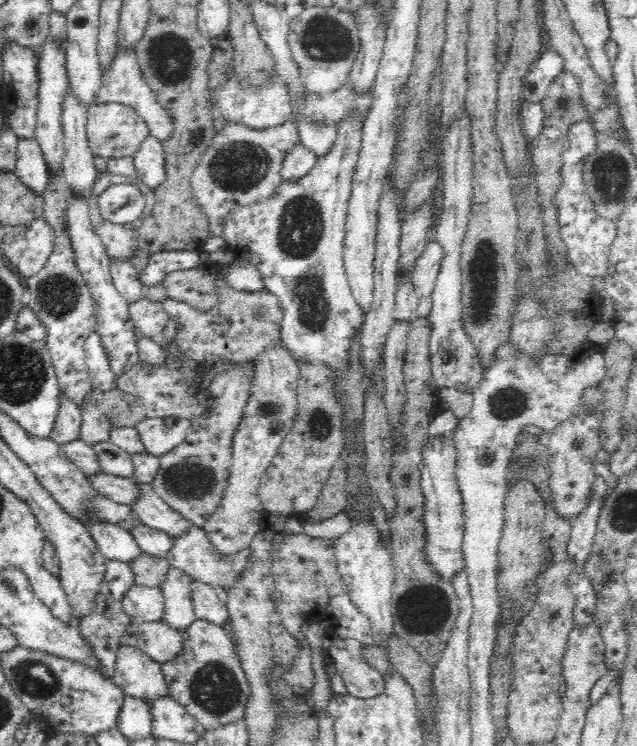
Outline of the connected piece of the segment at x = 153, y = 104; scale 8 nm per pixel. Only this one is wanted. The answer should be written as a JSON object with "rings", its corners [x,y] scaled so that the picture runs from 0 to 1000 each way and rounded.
{"rings":[[[185,56],[187,66],[182,75],[171,86],[173,91],[160,97],[160,115],[151,126],[151,142],[160,142],[163,138],[187,138],[204,142],[226,161],[232,169],[235,181],[254,192],[267,186],[273,178],[273,168],[262,149],[246,137],[242,122],[228,110],[226,102],[217,86],[212,66],[204,63],[192,63]]]}

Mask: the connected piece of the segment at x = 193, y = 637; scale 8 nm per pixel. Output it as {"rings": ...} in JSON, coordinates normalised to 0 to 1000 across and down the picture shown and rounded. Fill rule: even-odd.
{"rings":[[[317,830],[305,831],[290,845],[286,874],[275,883],[253,889],[267,934],[323,977],[383,964],[394,924],[361,854],[347,839]]]}

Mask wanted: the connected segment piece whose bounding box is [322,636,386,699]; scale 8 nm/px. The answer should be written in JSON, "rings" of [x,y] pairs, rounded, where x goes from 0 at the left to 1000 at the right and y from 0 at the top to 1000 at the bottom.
{"rings":[[[507,855],[505,871],[542,914],[546,932],[557,937],[587,937],[604,925],[604,908],[568,881],[571,865],[559,857]]]}

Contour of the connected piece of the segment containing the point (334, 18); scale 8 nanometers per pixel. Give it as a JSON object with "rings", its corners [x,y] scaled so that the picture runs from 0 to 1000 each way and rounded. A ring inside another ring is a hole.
{"rings":[[[524,5],[480,9],[457,27],[452,56],[482,122],[512,129],[549,109],[548,99],[565,62],[564,38],[549,15],[543,16]]]}

